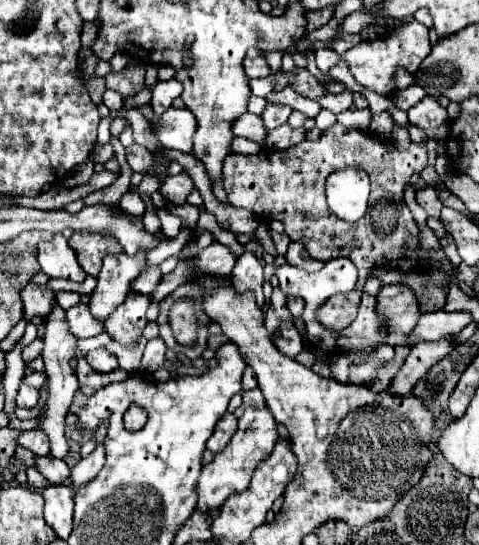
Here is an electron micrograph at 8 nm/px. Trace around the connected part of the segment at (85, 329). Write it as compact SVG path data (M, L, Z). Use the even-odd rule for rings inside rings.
M82 302L66 310L66 324L70 334L74 334L76 338L92 338L104 332L104 326L90 316L88 306Z

